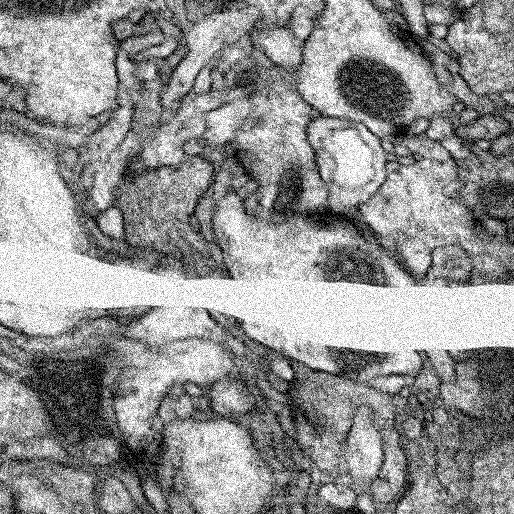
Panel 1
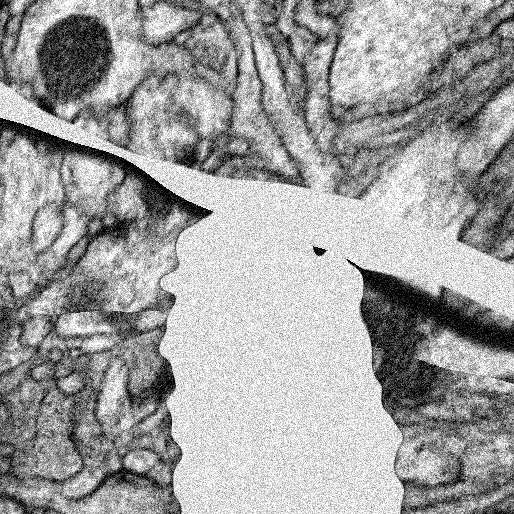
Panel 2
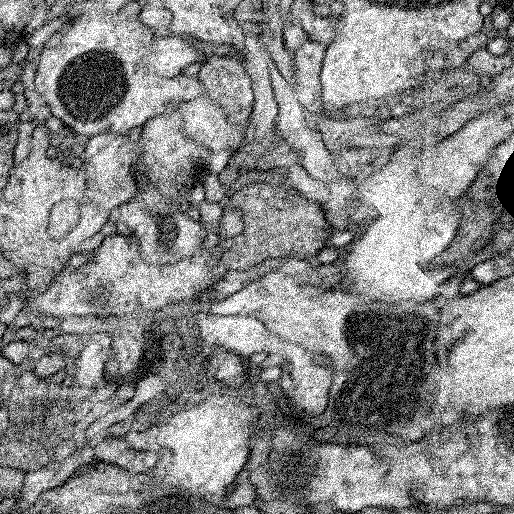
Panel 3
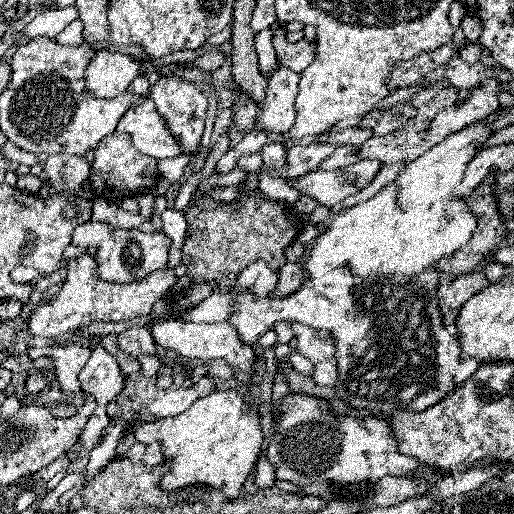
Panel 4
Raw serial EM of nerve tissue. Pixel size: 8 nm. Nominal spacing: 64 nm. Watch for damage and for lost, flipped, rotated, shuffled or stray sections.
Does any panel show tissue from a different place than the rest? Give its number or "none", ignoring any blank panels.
none

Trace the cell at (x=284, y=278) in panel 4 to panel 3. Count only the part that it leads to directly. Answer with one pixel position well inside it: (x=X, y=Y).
(x=331, y=274)

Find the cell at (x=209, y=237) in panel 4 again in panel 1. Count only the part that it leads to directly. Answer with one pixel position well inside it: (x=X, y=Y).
(x=151, y=208)

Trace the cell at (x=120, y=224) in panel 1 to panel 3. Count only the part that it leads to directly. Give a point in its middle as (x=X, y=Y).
(x=337, y=239)

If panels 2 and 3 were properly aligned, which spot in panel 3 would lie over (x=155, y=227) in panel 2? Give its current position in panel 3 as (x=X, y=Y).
(x=165, y=245)

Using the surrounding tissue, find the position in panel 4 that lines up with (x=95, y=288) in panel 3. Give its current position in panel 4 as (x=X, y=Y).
(x=65, y=308)

